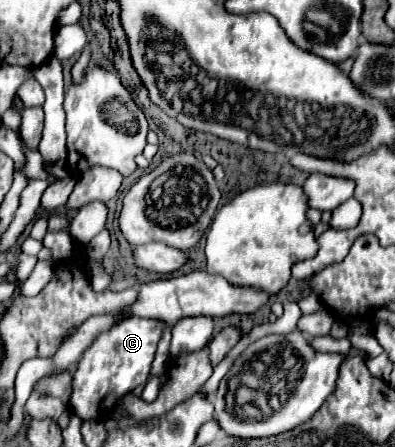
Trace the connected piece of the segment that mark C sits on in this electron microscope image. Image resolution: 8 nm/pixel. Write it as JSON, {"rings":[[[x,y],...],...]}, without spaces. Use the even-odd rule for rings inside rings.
{"rings":[[[131,317],[113,325],[109,331],[99,333],[93,345],[83,351],[77,369],[73,371],[73,391],[69,397],[71,413],[79,419],[103,421],[123,395],[131,393],[139,385],[145,385],[157,351],[161,329],[163,323],[159,321]]]}

